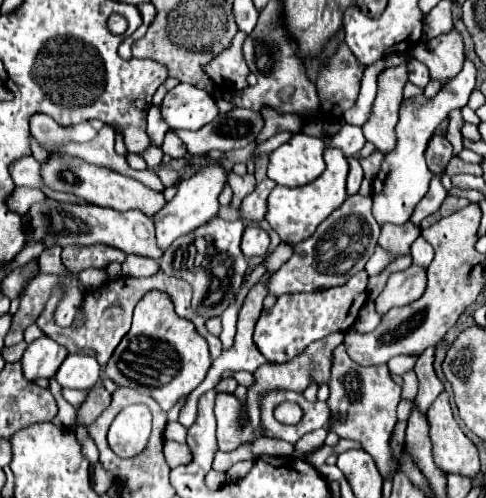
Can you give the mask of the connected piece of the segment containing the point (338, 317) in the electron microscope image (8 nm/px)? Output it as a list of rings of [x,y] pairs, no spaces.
[[[361,271],[341,287],[331,287],[313,293],[281,295],[273,309],[263,311],[255,325],[255,345],[271,363],[287,363],[301,355],[311,343],[327,337],[333,331],[347,331],[367,301],[367,273]]]

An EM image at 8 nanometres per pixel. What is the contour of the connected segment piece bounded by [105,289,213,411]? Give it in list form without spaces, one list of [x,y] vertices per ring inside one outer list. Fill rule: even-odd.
[[[153,289],[137,303],[133,325],[105,365],[105,377],[153,397],[163,411],[169,411],[179,397],[189,395],[205,379],[211,363],[207,341],[187,319],[175,313],[167,293]]]

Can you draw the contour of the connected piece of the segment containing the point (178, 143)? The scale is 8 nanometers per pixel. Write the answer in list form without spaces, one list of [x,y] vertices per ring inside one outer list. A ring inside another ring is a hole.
[[[169,131],[167,135],[165,135],[165,143],[163,143],[163,153],[167,153],[169,157],[173,157],[173,159],[179,159],[179,157],[185,157],[187,155],[187,149],[185,149],[185,145],[183,145],[183,141],[173,133],[173,131]]]

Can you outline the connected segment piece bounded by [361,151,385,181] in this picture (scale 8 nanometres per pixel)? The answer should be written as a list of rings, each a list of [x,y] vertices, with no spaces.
[[[375,151],[373,155],[369,155],[367,159],[361,159],[361,167],[365,169],[365,179],[373,179],[377,173],[379,173],[379,167],[381,167],[381,161],[383,161],[385,153],[381,151]]]

